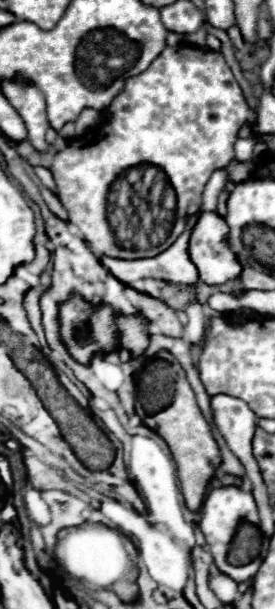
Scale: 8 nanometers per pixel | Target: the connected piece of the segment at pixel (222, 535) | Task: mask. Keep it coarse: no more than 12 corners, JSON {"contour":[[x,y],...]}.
{"contour":[[212,489],[198,527],[214,563],[232,577],[228,545],[241,522],[258,523],[252,491]]}

